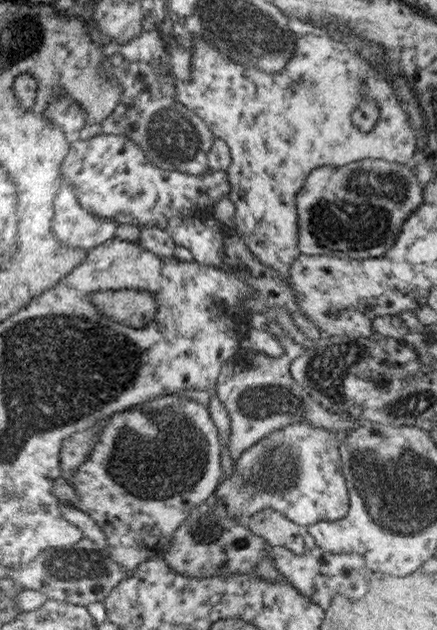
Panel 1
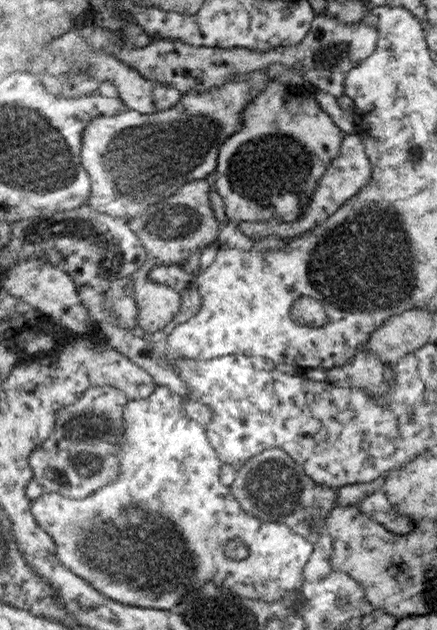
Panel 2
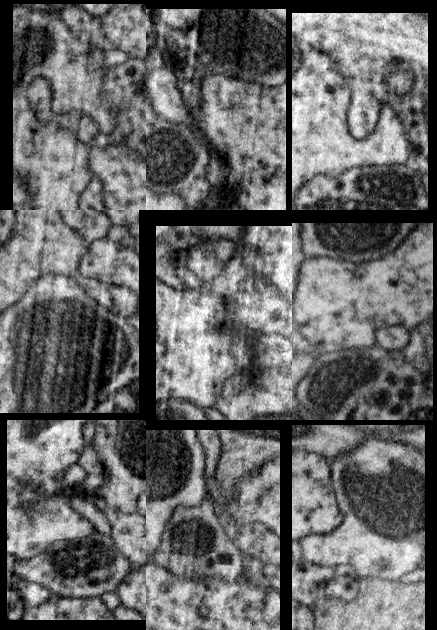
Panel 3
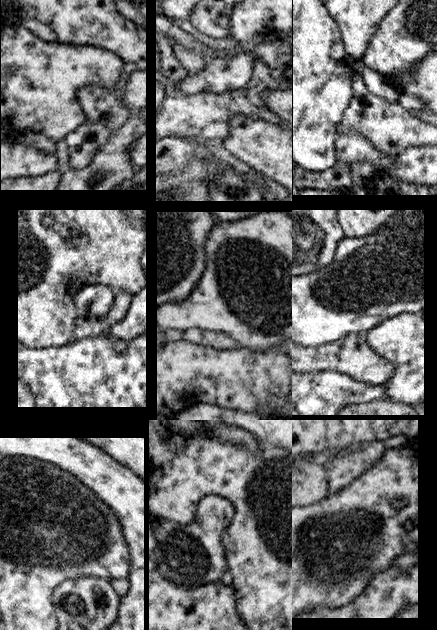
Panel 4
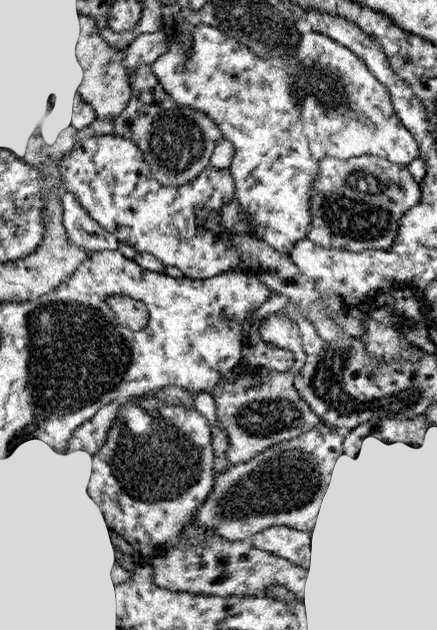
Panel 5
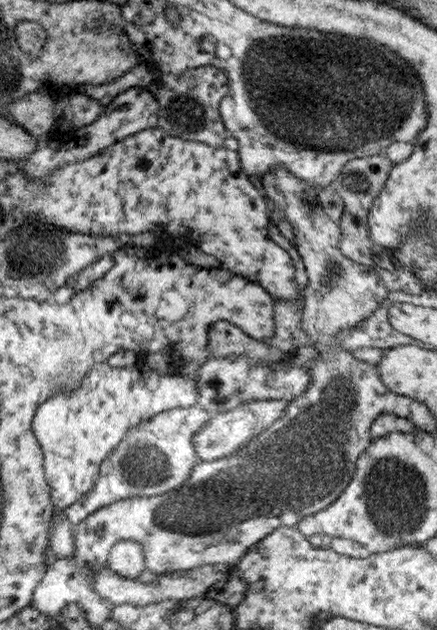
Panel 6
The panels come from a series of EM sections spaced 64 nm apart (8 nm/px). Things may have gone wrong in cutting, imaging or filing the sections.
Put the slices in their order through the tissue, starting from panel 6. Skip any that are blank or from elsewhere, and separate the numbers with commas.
6, 4, 2, 5, 1, 3

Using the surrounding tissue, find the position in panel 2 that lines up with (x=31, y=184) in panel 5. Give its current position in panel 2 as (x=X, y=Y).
(x=424, y=425)

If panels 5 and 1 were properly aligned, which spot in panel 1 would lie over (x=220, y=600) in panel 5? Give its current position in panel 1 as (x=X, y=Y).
(x=221, y=586)

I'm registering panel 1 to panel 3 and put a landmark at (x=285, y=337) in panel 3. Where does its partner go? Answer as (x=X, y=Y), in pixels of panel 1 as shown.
(x=270, y=319)

